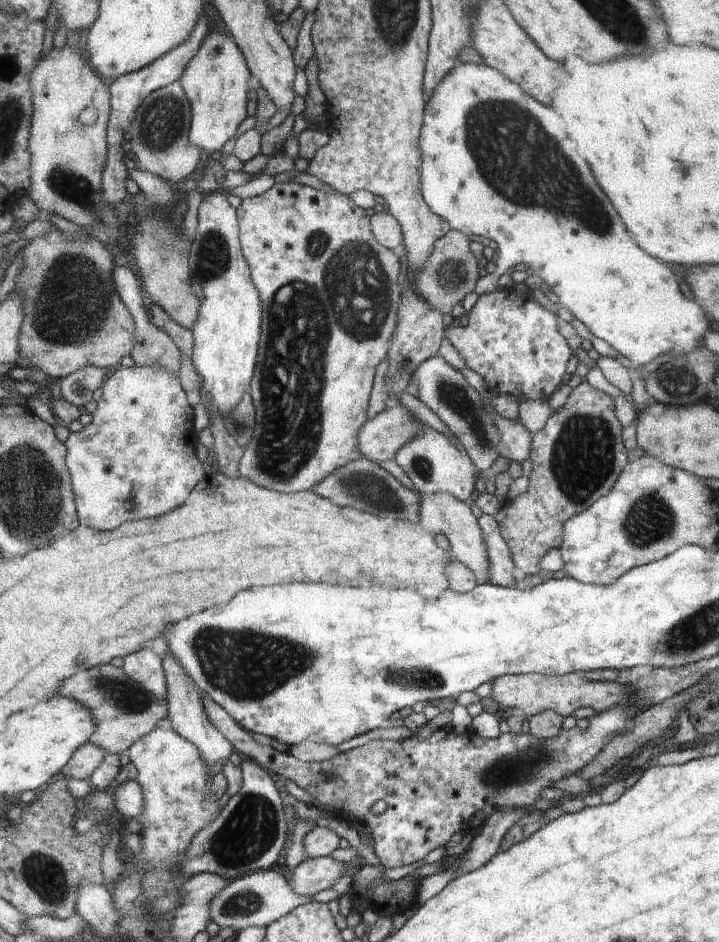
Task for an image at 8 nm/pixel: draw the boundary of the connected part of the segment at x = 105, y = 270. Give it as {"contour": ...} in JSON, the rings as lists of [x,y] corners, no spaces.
{"contour":[[[53,226],[53,230],[48,232],[43,237],[38,237],[32,244],[29,244],[24,248],[24,268],[21,276],[16,279],[16,290],[20,288],[24,294],[26,294],[26,302],[24,302],[24,310],[26,310],[26,322],[24,322],[24,328],[22,329],[22,354],[23,362],[26,365],[41,368],[46,375],[65,379],[67,376],[78,372],[88,366],[100,366],[100,368],[114,368],[120,364],[120,360],[124,356],[133,356],[133,352],[136,346],[136,331],[137,324],[135,316],[131,314],[131,310],[128,308],[122,298],[120,298],[120,291],[118,290],[118,284],[114,278],[116,270],[116,258],[114,254],[106,248],[106,244],[103,241],[99,241],[96,238],[90,238],[86,236],[84,240],[80,238],[68,238],[58,226]]]}

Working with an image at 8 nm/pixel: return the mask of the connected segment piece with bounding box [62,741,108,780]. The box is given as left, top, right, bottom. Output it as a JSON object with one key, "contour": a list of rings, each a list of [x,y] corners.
{"contour":[[[91,741],[82,746],[63,771],[62,775],[68,778],[91,780],[99,764],[106,759],[108,752]]]}

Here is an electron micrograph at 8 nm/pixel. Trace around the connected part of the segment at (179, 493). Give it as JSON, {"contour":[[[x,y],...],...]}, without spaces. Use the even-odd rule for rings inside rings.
{"contour":[[[140,366],[123,367],[118,369],[103,386],[103,397],[98,402],[99,406],[94,414],[94,422],[90,426],[84,427],[82,431],[71,432],[67,445],[69,448],[68,466],[73,476],[73,488],[76,490],[76,500],[79,507],[79,517],[82,524],[98,530],[116,530],[126,522],[134,520],[144,520],[144,518],[158,518],[164,514],[171,513],[172,510],[179,509],[186,505],[188,498],[194,494],[197,486],[208,476],[208,469],[204,462],[198,458],[198,432],[195,423],[195,407],[192,406],[191,399],[188,398],[187,387],[184,386],[183,378],[179,374],[172,374],[162,366]]]}

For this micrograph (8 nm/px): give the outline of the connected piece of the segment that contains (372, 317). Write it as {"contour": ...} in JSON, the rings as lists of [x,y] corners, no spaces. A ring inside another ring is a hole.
{"contour":[[[285,182],[274,184],[268,191],[248,199],[243,199],[238,208],[238,218],[240,218],[240,242],[242,242],[242,252],[244,252],[244,259],[248,263],[248,269],[250,269],[250,277],[256,278],[256,286],[260,286],[260,298],[264,298],[264,342],[260,342],[259,354],[260,364],[256,366],[256,376],[252,377],[250,386],[250,396],[255,408],[255,425],[254,434],[250,442],[247,444],[247,448],[244,450],[244,458],[240,462],[240,474],[258,486],[262,486],[266,489],[280,491],[281,493],[299,493],[302,491],[312,491],[323,478],[328,477],[328,474],[332,474],[335,470],[340,469],[340,466],[347,465],[356,458],[362,458],[362,453],[359,449],[359,432],[360,429],[366,424],[366,410],[368,410],[368,400],[370,400],[370,392],[372,392],[372,386],[374,386],[374,368],[376,364],[380,364],[384,358],[386,358],[386,352],[390,350],[390,344],[392,344],[392,338],[396,334],[397,324],[399,322],[398,316],[398,300],[400,300],[400,284],[398,284],[398,276],[400,276],[400,262],[398,262],[398,256],[392,252],[388,247],[384,248],[373,234],[371,230],[371,217],[366,214],[366,211],[354,204],[354,200],[349,195],[343,195],[342,193],[336,193],[334,190],[326,192],[326,190],[316,190],[310,188],[310,186],[300,186],[296,182]]]}

